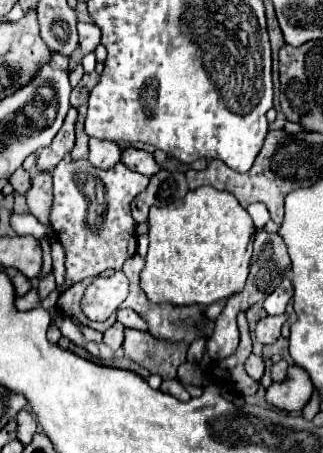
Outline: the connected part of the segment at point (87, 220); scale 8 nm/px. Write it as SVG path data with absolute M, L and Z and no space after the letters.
M64 159L52 173L54 179L54 207L50 221L56 229L58 241L66 249L66 273L68 285L74 285L86 277L98 277L106 269L120 269L122 263L136 253L136 235L134 235L134 219L130 215L132 199L148 187L148 177L124 167L118 163L116 167L102 171L92 167L88 161L70 161Z

